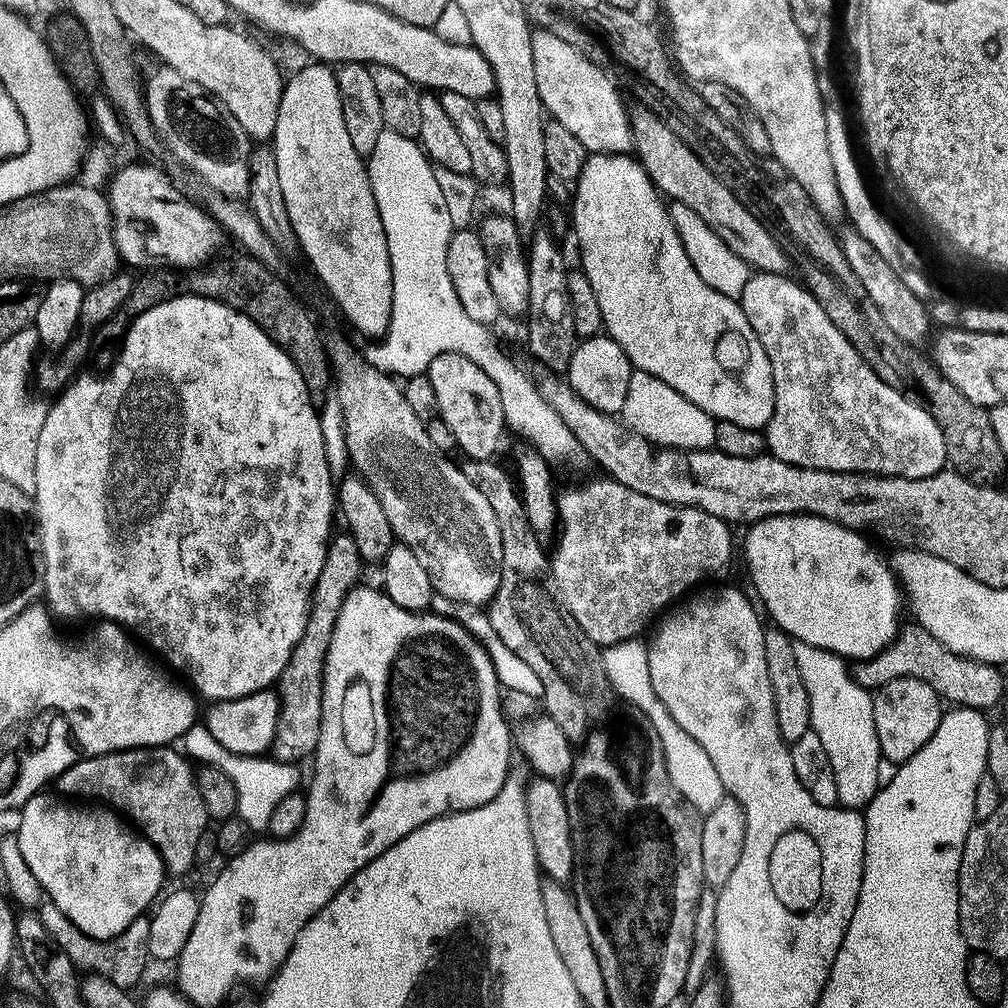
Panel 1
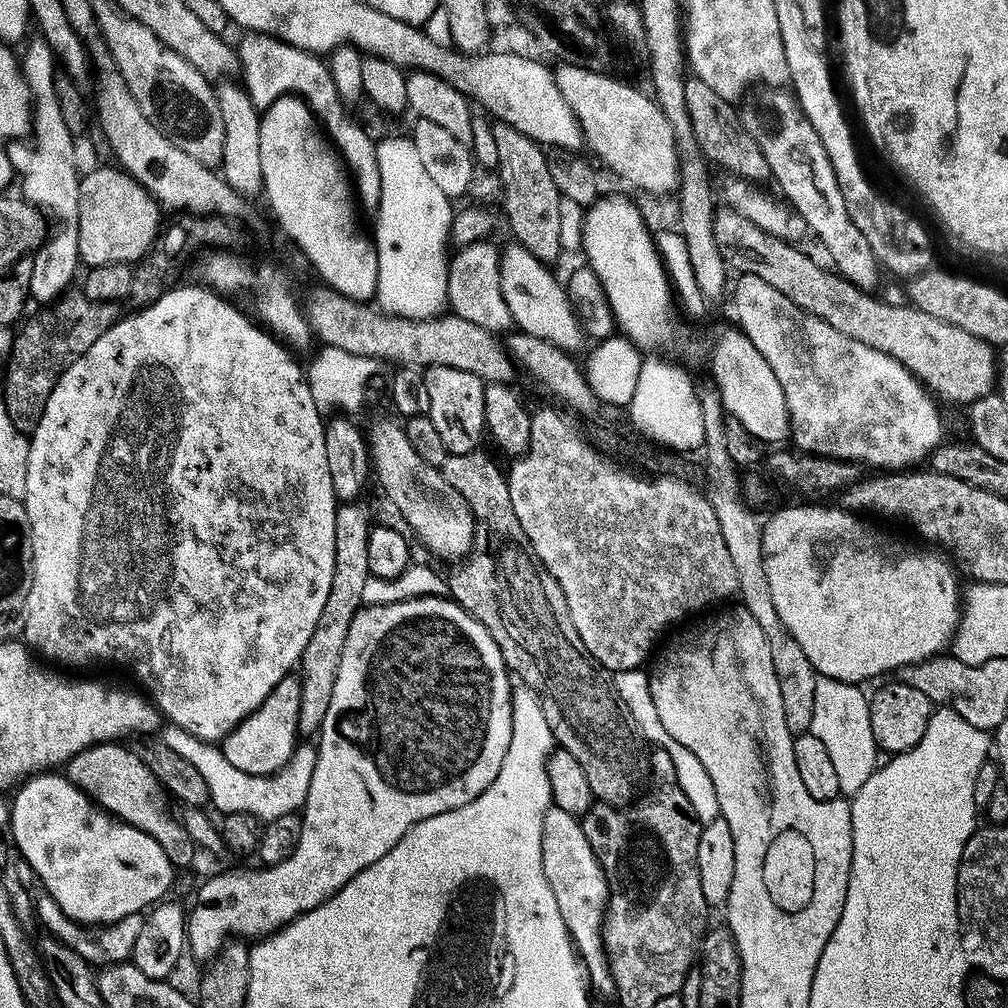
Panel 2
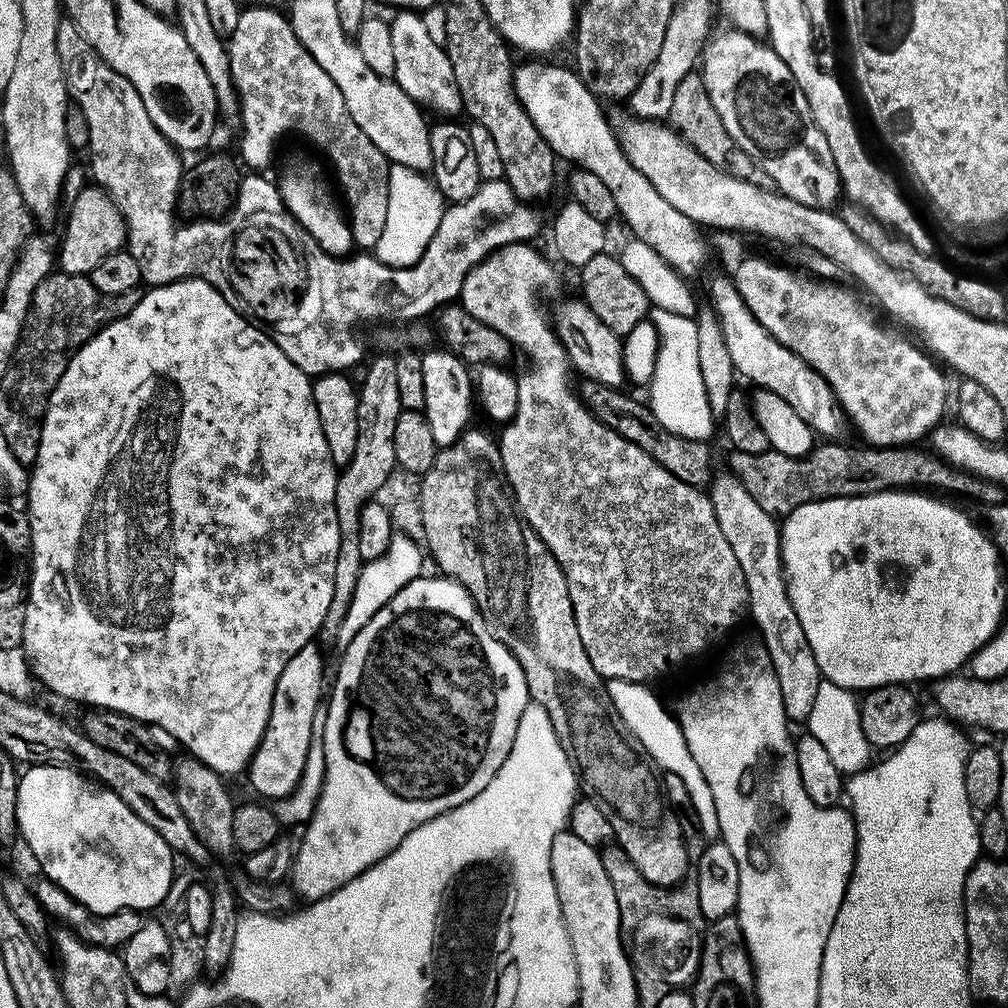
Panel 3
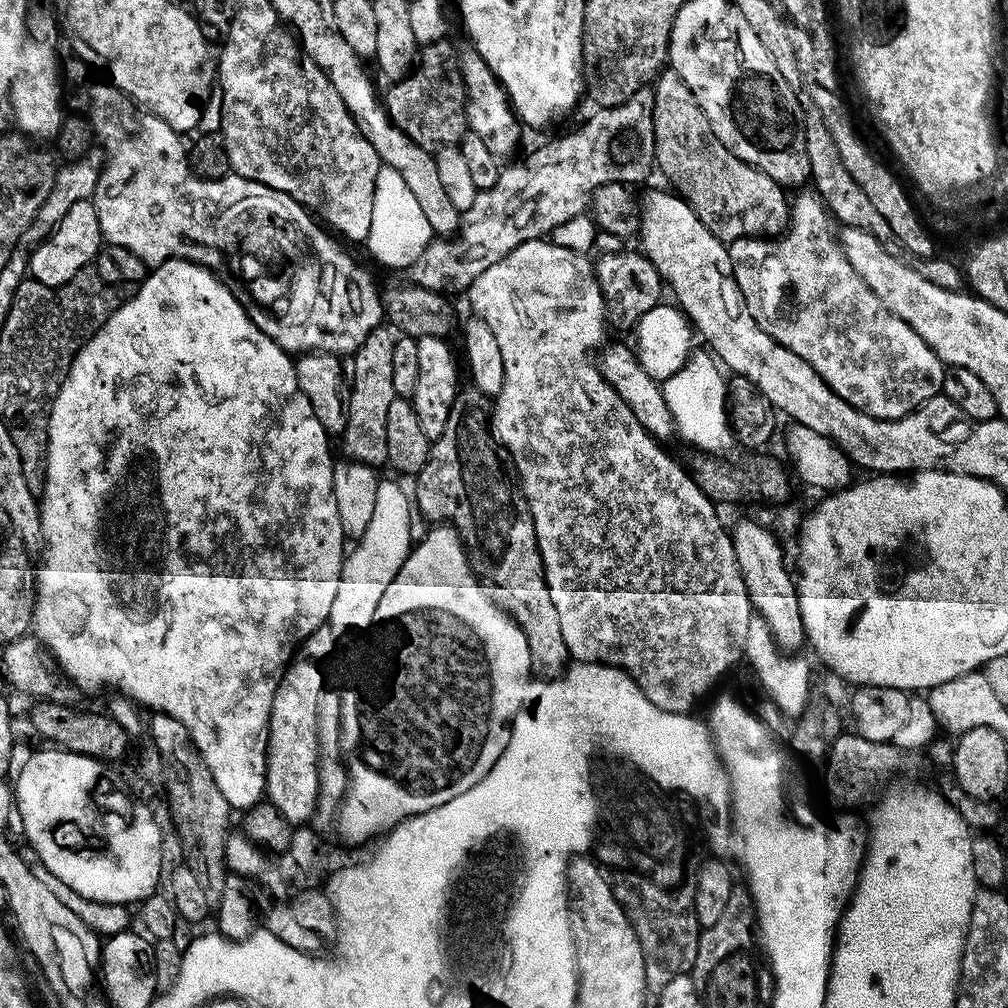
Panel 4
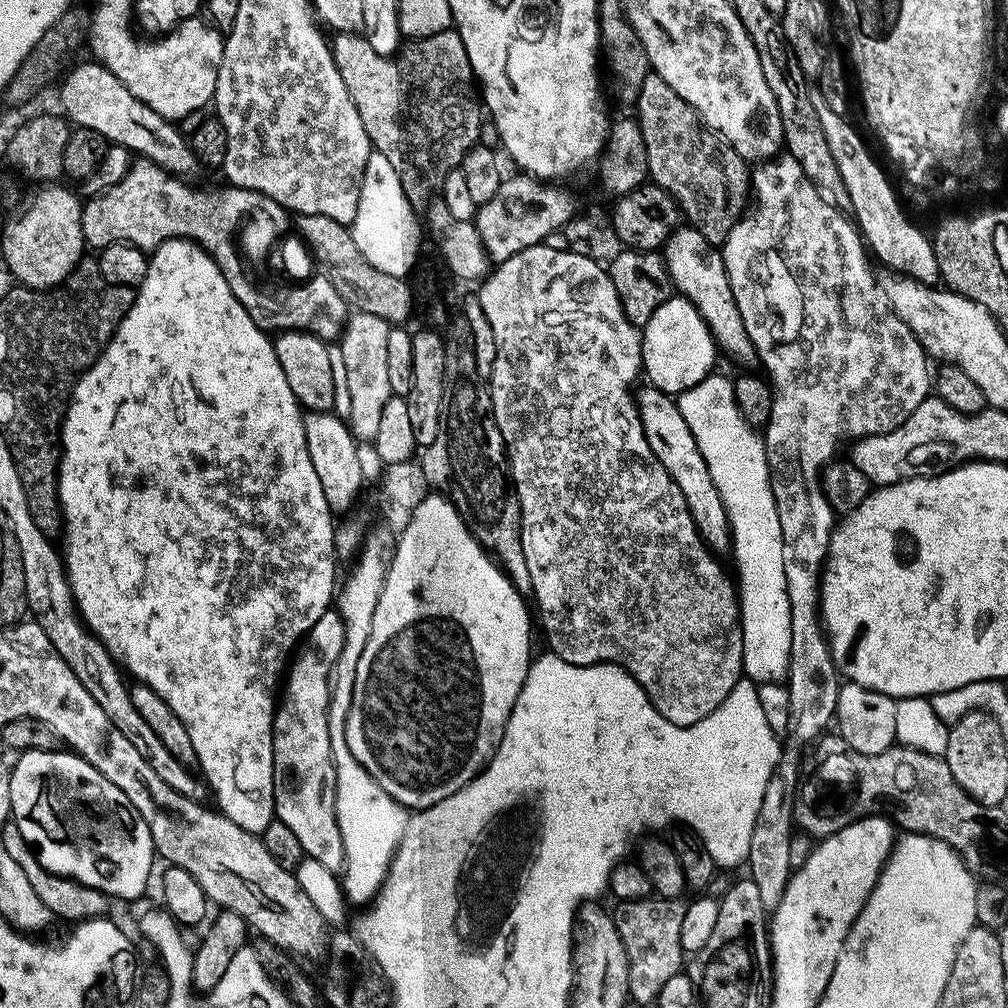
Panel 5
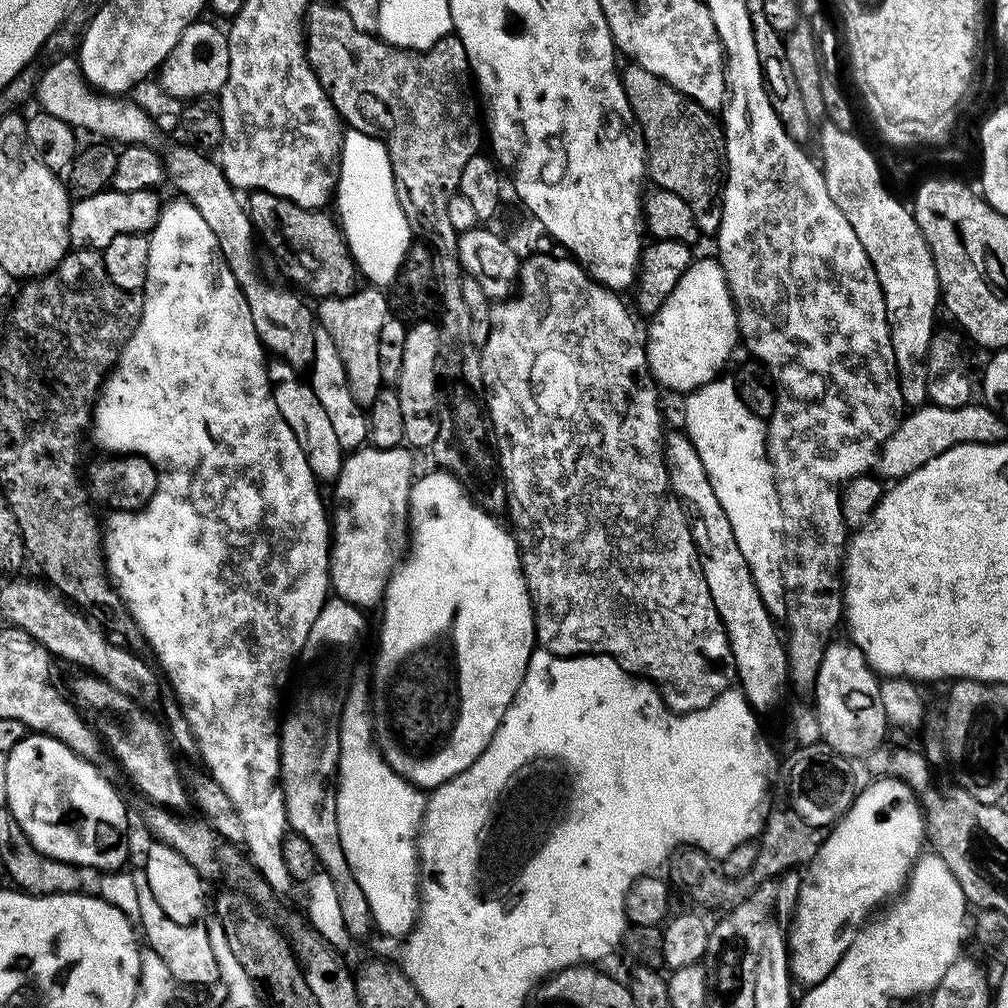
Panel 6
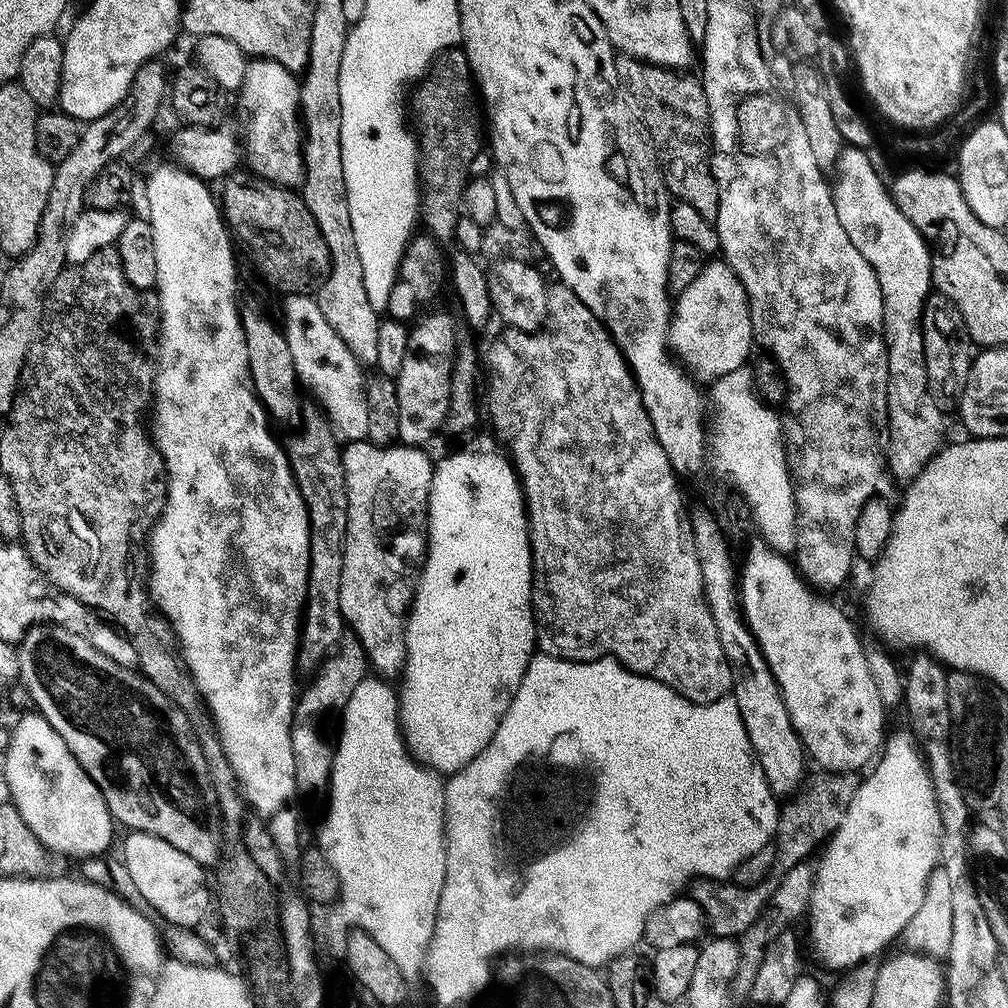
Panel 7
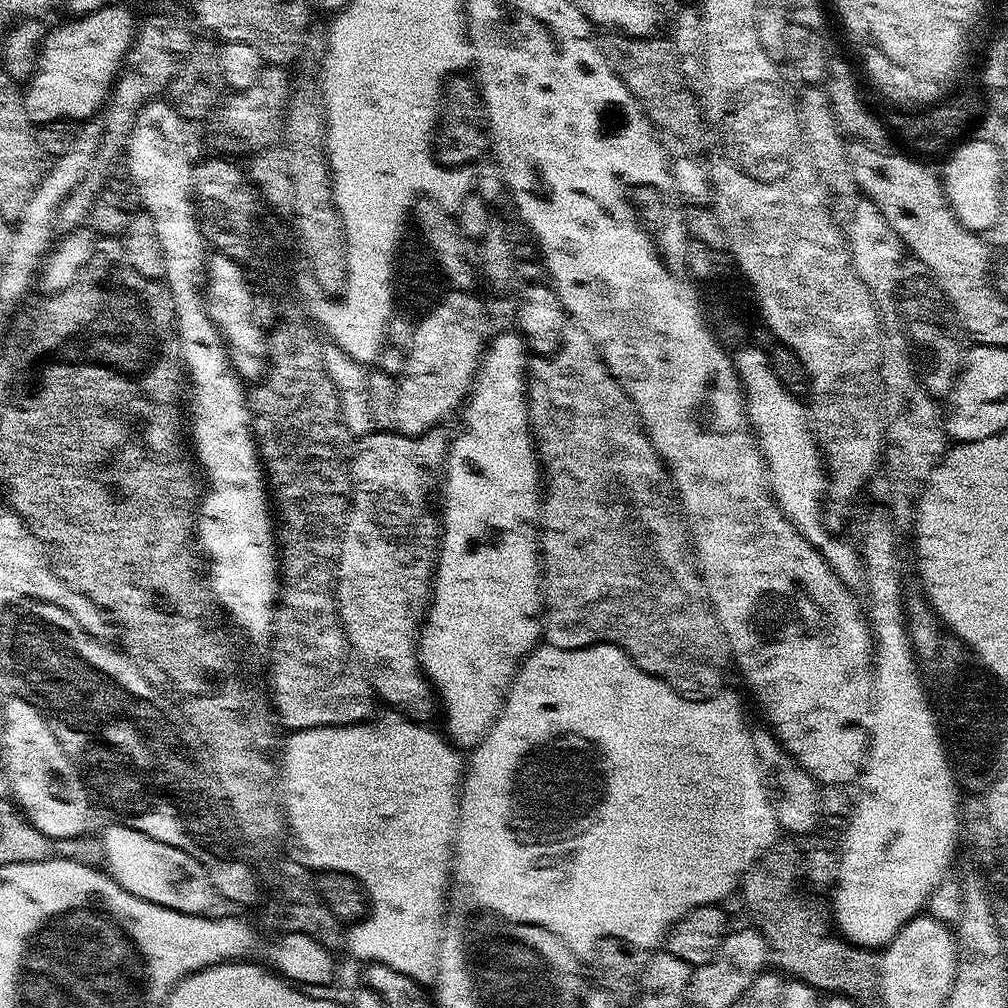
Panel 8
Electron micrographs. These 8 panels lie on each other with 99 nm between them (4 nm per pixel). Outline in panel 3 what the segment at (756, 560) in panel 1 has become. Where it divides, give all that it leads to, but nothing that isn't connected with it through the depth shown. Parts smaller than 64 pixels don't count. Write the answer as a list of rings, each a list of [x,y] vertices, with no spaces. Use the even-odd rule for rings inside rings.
[[[889,490],[865,496],[806,502],[806,506],[798,506],[798,510],[783,517],[780,529],[780,557],[784,563],[784,581],[788,587],[790,602],[794,606],[794,614],[798,614],[798,622],[802,622],[806,642],[810,642],[810,650],[818,662],[820,675],[827,683],[837,684],[849,690],[871,690],[887,684],[903,685],[905,682],[912,682],[908,680],[932,682],[937,678],[959,673],[980,647],[999,632],[1005,619],[1004,588],[1000,585],[1000,551],[996,549],[991,535],[981,525],[980,529],[962,509],[955,508],[939,498],[944,499],[924,490]]]

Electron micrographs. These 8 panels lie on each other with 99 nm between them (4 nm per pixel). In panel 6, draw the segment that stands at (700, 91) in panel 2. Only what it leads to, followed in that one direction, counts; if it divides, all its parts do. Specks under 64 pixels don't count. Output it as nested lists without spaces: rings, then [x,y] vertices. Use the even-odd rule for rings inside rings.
[[[639,66],[623,69],[624,93],[632,107],[635,127],[644,137],[646,172],[657,189],[672,191],[689,203],[706,195],[719,199],[726,179],[724,130],[717,117],[697,104],[687,108],[687,101],[674,86]]]

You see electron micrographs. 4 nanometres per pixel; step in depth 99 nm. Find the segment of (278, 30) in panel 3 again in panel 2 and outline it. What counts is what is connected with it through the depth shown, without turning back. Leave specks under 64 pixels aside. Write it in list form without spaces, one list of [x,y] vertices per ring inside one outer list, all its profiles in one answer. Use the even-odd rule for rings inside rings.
[[[248,32],[241,38],[240,44],[238,43],[238,68],[241,73],[244,71],[242,86],[256,109],[268,108],[276,100],[290,95],[299,96],[308,104],[328,139],[340,153],[354,181],[359,207],[363,211],[365,208],[369,214],[375,213],[382,198],[382,174],[378,174],[377,141],[371,140],[364,133],[363,126],[352,120],[348,114],[349,109],[335,89],[329,65],[319,55],[303,52],[302,49],[279,40],[277,36],[268,36],[264,32]]]

